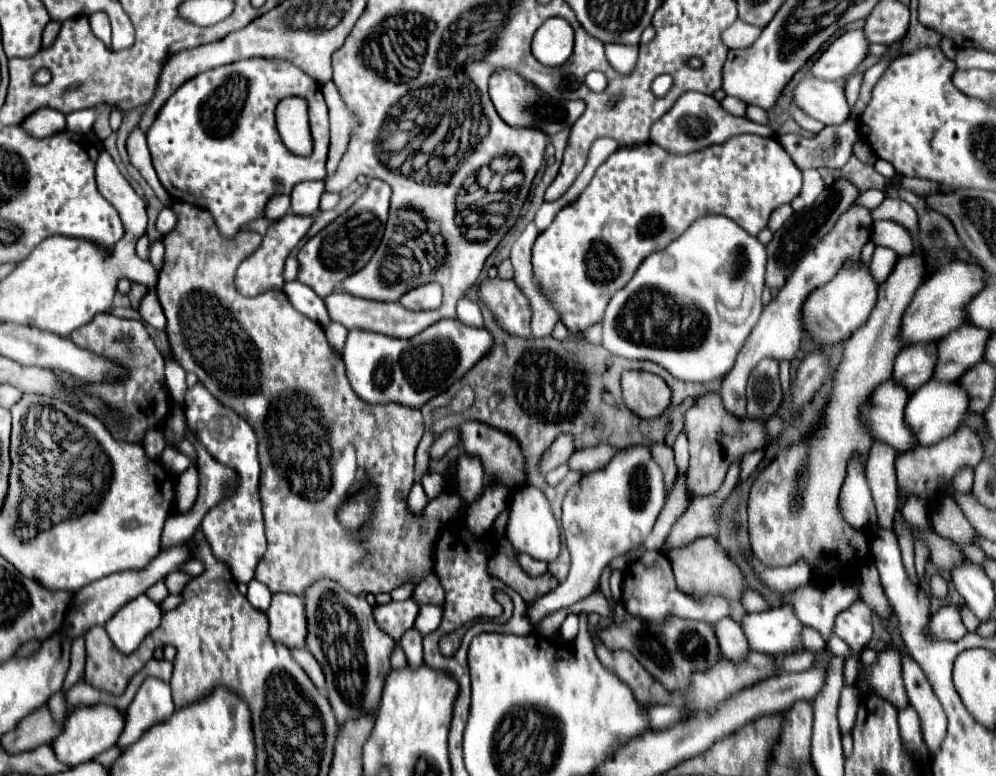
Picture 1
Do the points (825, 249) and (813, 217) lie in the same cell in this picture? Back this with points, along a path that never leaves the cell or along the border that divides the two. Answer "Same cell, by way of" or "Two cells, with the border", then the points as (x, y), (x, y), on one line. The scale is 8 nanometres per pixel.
Two cells, with the border (793, 272), (799, 266), (800, 260), (831, 231), (837, 219), (845, 211), (848, 211), (849, 207), (852, 207)

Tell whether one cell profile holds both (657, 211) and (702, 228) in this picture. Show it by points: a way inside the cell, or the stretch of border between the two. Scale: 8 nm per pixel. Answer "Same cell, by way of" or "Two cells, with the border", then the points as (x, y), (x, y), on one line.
Two cells, with the border (667, 245), (677, 239), (677, 237), (680, 237), (689, 228), (689, 225), (695, 222), (695, 219), (712, 214), (725, 215), (728, 218)

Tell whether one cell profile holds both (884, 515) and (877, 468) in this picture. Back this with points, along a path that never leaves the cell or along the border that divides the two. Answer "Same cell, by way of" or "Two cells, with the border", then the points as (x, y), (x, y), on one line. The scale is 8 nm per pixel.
Same cell, by way of (877, 492)

